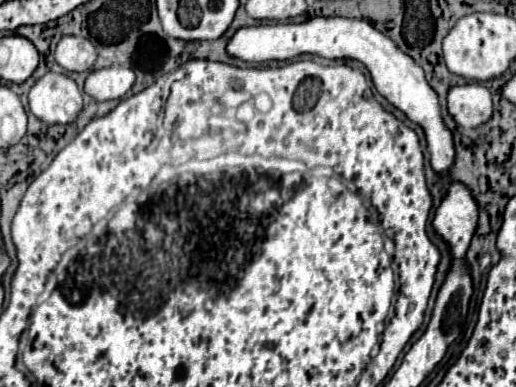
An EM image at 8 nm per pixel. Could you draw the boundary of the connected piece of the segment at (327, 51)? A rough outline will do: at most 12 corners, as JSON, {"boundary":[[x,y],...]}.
{"boundary":[[313,17],[241,27],[247,63],[303,53],[361,61],[423,127],[433,171],[455,163],[453,133],[423,69],[369,21]]}

